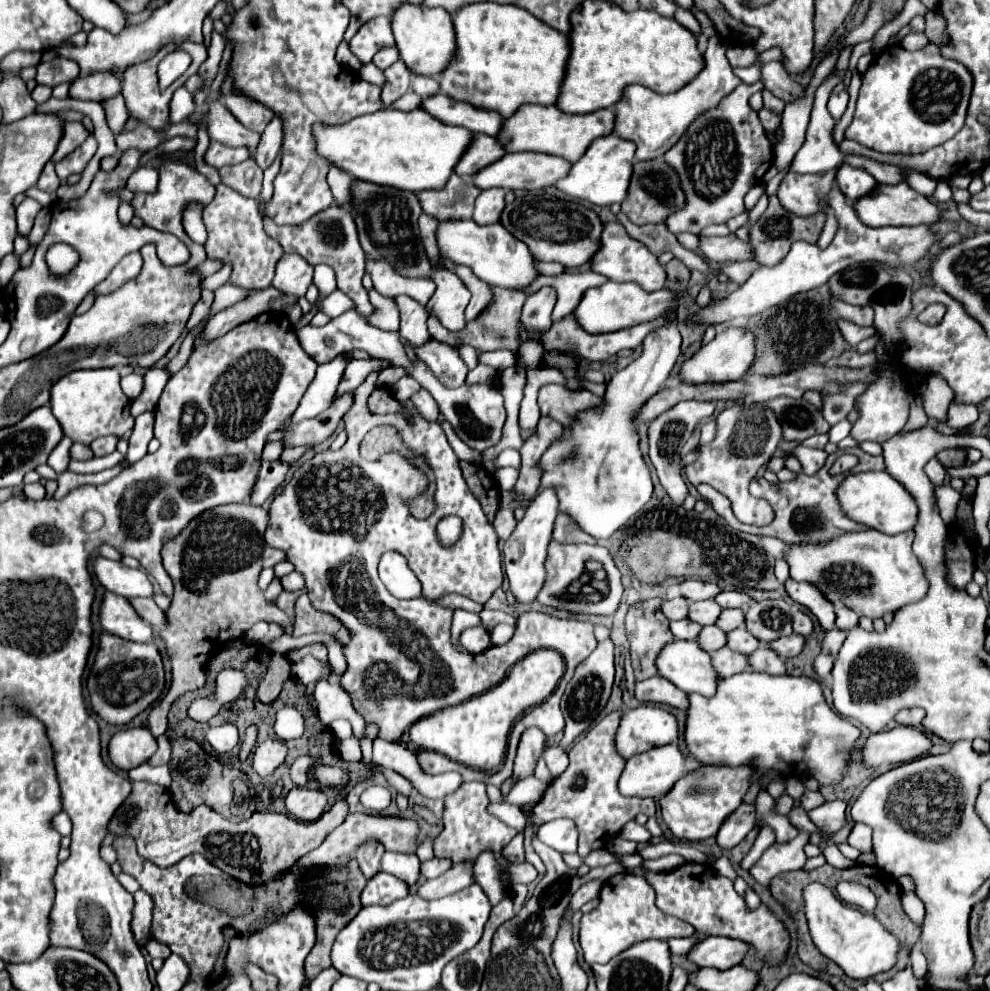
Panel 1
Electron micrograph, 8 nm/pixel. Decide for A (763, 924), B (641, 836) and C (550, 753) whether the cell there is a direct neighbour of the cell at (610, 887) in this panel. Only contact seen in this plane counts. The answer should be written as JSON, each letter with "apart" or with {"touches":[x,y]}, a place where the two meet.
{"A":{"touches":[663,910]},"B":"apart","C":"apart"}

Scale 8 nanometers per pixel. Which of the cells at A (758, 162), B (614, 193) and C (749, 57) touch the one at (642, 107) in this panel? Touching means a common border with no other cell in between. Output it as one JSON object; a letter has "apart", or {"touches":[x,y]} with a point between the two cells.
{"A":{"touches":[698,117]},"B":{"touches":[628,140]},"C":{"touches":[727,58]}}

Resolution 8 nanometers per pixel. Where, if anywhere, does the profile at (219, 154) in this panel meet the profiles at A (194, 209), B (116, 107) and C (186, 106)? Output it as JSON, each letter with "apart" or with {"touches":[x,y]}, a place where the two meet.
{"A":"apart","B":"apart","C":"apart"}

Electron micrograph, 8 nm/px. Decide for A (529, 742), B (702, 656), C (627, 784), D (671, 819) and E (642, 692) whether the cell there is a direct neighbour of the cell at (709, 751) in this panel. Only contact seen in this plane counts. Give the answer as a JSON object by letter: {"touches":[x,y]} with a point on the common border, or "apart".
{"A":"apart","B":{"touches":[707,696]},"C":{"touches":[697,759]},"D":{"touches":[737,766]},"E":{"touches":[688,702]}}

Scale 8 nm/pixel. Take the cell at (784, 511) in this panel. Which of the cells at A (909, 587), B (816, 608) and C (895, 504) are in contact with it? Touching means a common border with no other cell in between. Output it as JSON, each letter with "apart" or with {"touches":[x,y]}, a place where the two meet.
{"A":{"touches":[828,541]},"B":"apart","C":{"touches":[844,509]}}

